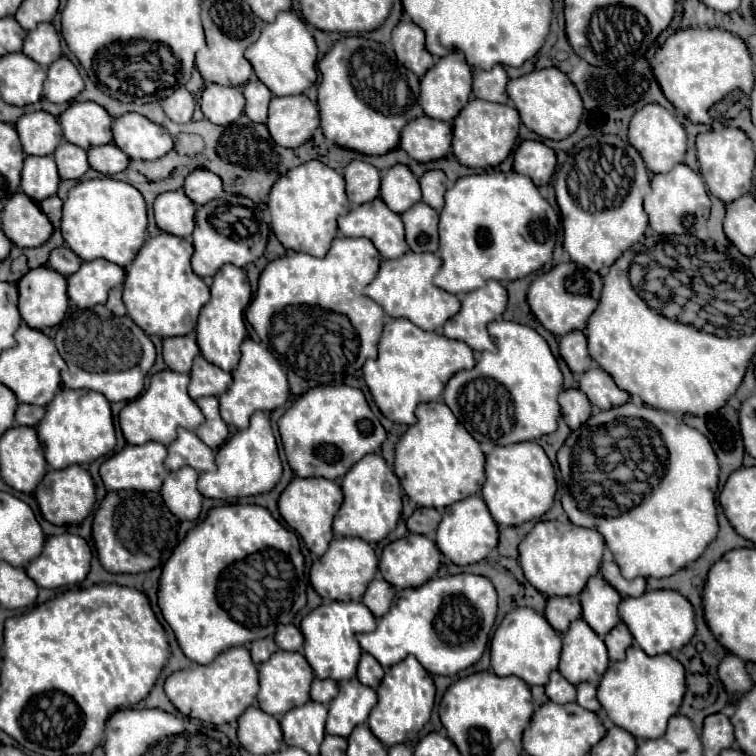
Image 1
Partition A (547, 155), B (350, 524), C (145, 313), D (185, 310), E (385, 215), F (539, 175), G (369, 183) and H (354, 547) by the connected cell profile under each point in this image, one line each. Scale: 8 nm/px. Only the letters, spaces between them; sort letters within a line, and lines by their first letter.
A F
B
C D
E
G
H

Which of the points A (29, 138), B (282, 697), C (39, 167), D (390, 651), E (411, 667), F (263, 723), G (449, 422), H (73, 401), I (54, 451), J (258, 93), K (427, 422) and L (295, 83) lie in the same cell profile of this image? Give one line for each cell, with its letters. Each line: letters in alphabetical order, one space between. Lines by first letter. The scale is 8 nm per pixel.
A
B
C
D
E
F
G K
H I
J
L

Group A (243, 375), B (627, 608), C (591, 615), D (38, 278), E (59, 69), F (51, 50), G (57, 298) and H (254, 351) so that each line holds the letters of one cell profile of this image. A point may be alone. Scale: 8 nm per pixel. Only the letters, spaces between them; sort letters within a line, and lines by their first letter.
A H
B
C
D G
E
F

